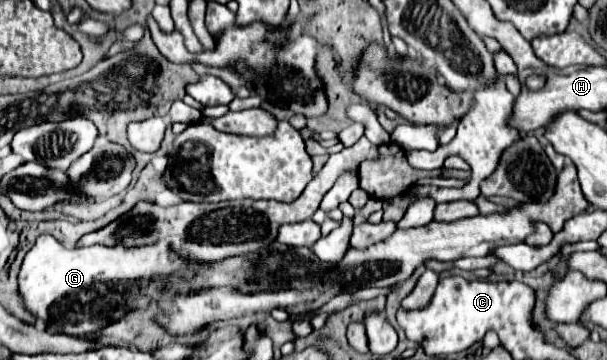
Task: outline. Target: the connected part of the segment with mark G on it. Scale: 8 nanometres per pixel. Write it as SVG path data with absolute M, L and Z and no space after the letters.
M568 163L558 173L554 195L544 203L520 203L504 213L476 215L452 223L432 221L424 227L396 229L388 239L366 249L348 247L340 263L322 263L310 247L288 247L278 241L272 241L264 251L254 255L234 255L218 263L198 263L180 257L166 241L156 241L144 247L92 245L66 249L52 235L40 235L36 245L24 257L18 285L26 307L38 319L52 319L52 325L58 327L60 333L88 335L108 327L130 311L146 309L152 301L174 301L174 297L182 293L188 295L192 289L198 291L204 287L232 285L242 293L316 289L334 291L336 295L354 293L364 287L390 287L408 279L428 259L450 263L462 257L486 257L500 245L522 243L530 233L534 233L536 223L546 223L552 233L558 233L570 217L580 215L586 207L588 201L580 191L576 167Z

